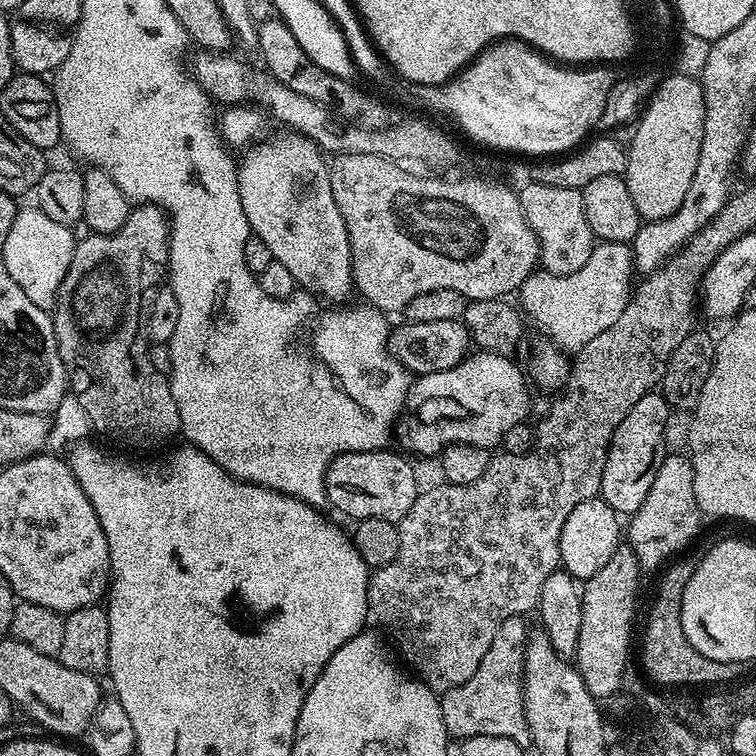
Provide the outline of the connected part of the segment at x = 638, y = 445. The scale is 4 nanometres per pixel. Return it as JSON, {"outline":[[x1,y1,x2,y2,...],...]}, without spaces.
{"outline":[[653,390,634,402,630,414,626,414,626,418,618,422,618,430,614,430,614,438,608,447,606,470,602,470,599,499,605,500,618,514,636,512,638,506,646,502,650,486,654,486,654,477,658,475,666,455,664,431,668,428,668,412,668,401,659,391]]}

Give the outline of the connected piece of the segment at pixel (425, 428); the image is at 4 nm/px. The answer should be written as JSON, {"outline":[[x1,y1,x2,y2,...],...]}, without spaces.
{"outline":[[476,350,462,362,458,362,458,366,450,366,450,370,416,376,409,383,406,393,408,409,405,412,403,409,399,413,394,424,395,443,400,443,399,447,413,457,433,456,436,458,443,453,445,448,451,448,454,444,495,449,495,444,499,440,501,443,512,428,521,427,527,421,524,419,528,416,529,381,526,379,525,369,521,365,520,369,513,360,511,355,499,356,496,352]]}

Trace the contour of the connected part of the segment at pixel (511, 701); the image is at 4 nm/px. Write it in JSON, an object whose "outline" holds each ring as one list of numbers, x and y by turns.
{"outline":[[524,616,506,618,498,626,498,634,494,634,486,658,482,658,482,666,474,670,474,678,440,696,442,722,446,722,449,737,463,742,475,736,497,736,510,738,522,746,531,745,532,735,524,713,524,648,530,628,524,622]]}

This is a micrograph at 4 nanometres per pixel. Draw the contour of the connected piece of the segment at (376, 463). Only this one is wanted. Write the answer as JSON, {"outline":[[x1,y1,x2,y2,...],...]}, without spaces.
{"outline":[[392,451,344,452,335,456,324,473,327,503,332,503,338,511,353,516,353,521,356,522,370,518,400,521,408,513,410,506,414,506,418,487,416,488,416,472,411,464,413,461,399,451]]}

